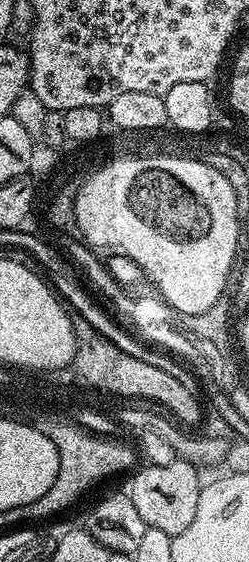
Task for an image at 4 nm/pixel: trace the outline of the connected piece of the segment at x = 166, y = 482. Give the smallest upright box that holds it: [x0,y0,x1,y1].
[129,459,200,538]

